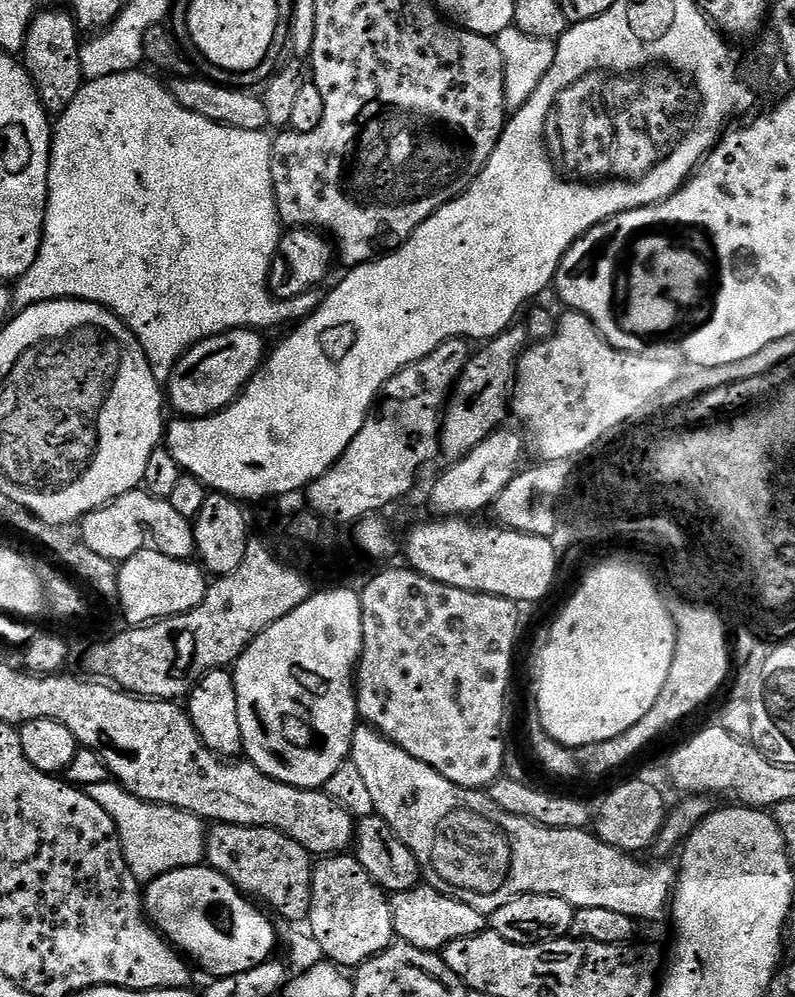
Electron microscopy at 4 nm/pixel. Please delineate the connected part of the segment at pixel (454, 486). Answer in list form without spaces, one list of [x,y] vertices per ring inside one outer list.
[[[492,432],[475,450],[458,461],[449,463],[448,469],[436,480],[432,488],[432,508],[437,517],[465,517],[483,508],[491,509],[499,495],[509,486],[524,463],[524,440],[516,432]]]

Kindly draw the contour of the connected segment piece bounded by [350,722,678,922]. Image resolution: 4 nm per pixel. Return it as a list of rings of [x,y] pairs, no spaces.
[[[357,723],[352,739],[350,764],[356,767],[364,788],[368,791],[371,811],[384,819],[392,828],[392,835],[401,840],[414,854],[431,883],[442,894],[453,896],[455,900],[474,906],[474,910],[491,914],[515,896],[537,892],[554,894],[566,898],[573,908],[601,908],[618,910],[637,922],[656,920],[670,908],[678,872],[668,862],[656,862],[643,868],[635,855],[620,851],[619,848],[602,842],[599,836],[583,828],[566,830],[548,828],[545,824],[535,824],[521,816],[502,810],[493,802],[487,791],[463,788],[450,782],[438,770],[426,766],[418,758],[406,754],[392,740],[372,728],[371,725]]]

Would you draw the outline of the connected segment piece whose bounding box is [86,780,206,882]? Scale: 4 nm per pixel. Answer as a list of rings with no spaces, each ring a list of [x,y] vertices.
[[[100,780],[97,784],[87,785],[86,791],[115,822],[124,857],[137,880],[151,882],[167,872],[194,868],[205,863],[206,824],[201,817],[180,808],[140,800],[137,796],[131,796],[120,783],[111,783]]]

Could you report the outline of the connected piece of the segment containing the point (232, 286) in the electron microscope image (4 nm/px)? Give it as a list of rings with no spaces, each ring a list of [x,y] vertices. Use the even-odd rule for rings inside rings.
[[[144,70],[110,74],[88,80],[78,90],[74,102],[55,117],[52,130],[52,153],[48,171],[48,209],[44,211],[44,238],[34,266],[17,281],[18,290],[13,293],[12,307],[19,310],[41,304],[47,300],[89,300],[116,313],[138,338],[146,358],[152,364],[156,379],[167,382],[172,379],[172,370],[184,354],[200,340],[208,340],[228,332],[231,328],[265,330],[275,324],[284,324],[288,316],[305,315],[300,300],[278,300],[268,288],[268,271],[272,265],[274,248],[263,244],[264,228],[281,227],[282,221],[276,209],[276,191],[272,185],[272,141],[267,131],[232,128],[218,121],[208,120],[182,106]]]

